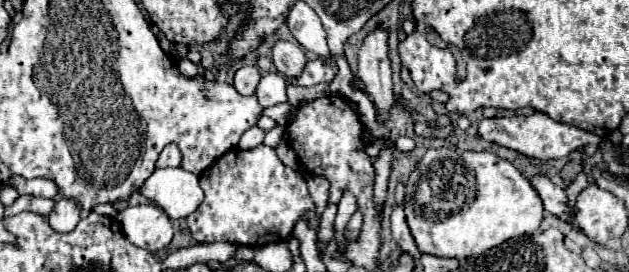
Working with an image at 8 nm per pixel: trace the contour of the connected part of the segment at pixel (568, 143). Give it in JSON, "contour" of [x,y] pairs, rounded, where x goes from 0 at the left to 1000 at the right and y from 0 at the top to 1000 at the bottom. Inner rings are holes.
{"contour":[[[851,415],[851,423],[841,423],[841,430],[831,430],[831,423],[812,423],[812,430],[784,430],[784,438],[768,438],[762,452],[762,496],[771,511],[771,518],[781,518],[781,526],[790,526],[797,540],[806,540],[806,548],[816,548],[828,570],[838,570],[838,577],[851,577],[851,585],[886,585],[886,577],[898,577],[905,570],[908,555],[921,548],[921,540],[930,540],[933,526],[946,526],[952,533],[952,504],[936,489],[936,482],[927,482],[921,467],[911,467],[911,460],[898,460],[898,452],[886,452],[879,445],[873,423],[866,415]]]}

